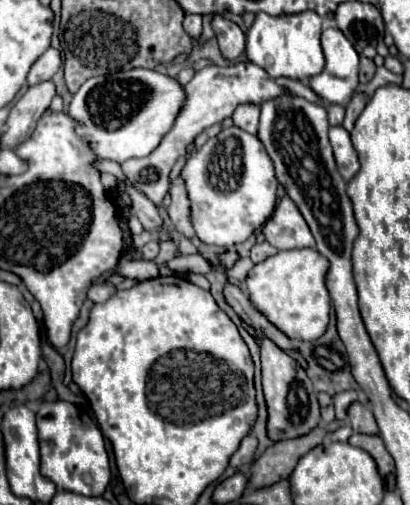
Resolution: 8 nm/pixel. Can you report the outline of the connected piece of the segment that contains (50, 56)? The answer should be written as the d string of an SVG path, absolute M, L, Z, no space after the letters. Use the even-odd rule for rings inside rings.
M49 47L49 49L35 61L35 65L31 67L29 77L27 77L29 85L35 85L35 83L41 83L41 81L51 79L51 77L57 73L59 67L61 67L61 53L59 53L59 49Z

